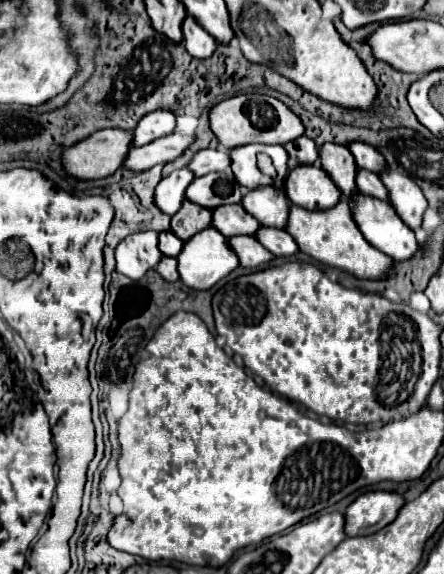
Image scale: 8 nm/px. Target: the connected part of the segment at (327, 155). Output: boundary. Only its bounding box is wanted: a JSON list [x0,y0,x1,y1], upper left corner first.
[320,143,356,197]

